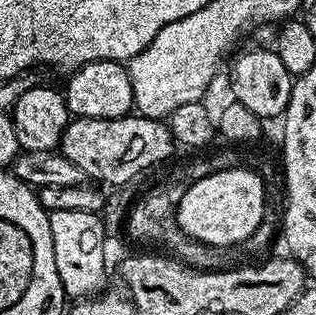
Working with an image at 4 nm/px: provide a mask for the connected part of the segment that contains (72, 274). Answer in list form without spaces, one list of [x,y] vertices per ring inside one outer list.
[[[55,211],[49,215],[55,268],[59,270],[59,283],[63,283],[66,298],[88,299],[106,288],[105,225],[101,219],[101,213],[91,211]]]

